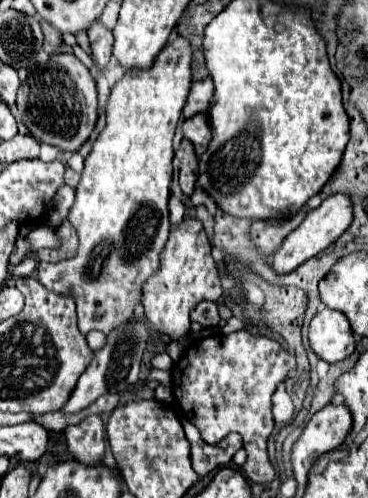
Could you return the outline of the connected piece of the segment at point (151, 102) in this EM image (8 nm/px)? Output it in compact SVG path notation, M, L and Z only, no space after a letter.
M183 36L171 38L167 42L167 46L161 50L159 58L153 62L153 66L149 70L133 70L133 74L127 74L125 72L123 78L119 82L115 82L115 86L111 88L109 102L107 102L107 124L101 130L101 134L97 136L97 140L93 142L93 150L85 158L85 168L81 172L81 180L79 180L77 190L75 190L75 204L73 204L73 208L69 212L69 222L77 228L77 234L79 234L79 250L77 250L77 256L71 258L71 260L61 260L57 264L41 262L37 266L37 280L41 284L45 284L47 290L51 290L55 294L69 294L69 288L71 286L79 286L83 290L83 296L77 296L75 298L75 302L77 302L79 330L83 334L87 334L89 330L99 330L103 334L109 334L115 326L119 326L119 324L127 322L129 318L133 318L133 308L141 300L145 280L159 268L159 254L161 254L161 250L163 250L163 246L165 246L165 242L169 238L167 224L169 224L169 230L171 230L167 200L169 200L169 184L171 184L171 176L173 176L173 166L171 166L171 160L173 160L173 136L175 136L175 130L177 130L177 124L179 124L179 116L181 116L181 110L185 106L189 88L191 88L191 44Z

